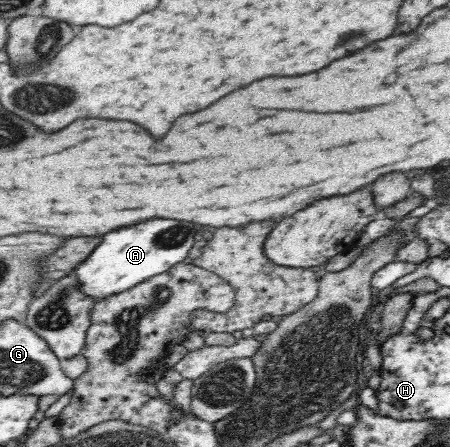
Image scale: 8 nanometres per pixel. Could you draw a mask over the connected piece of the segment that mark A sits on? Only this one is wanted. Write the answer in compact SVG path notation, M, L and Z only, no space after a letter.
M153 217L153 219L129 225L129 227L113 229L103 237L103 245L99 245L99 249L95 249L95 253L89 255L87 261L81 263L73 275L81 280L81 290L89 296L95 296L99 301L102 297L107 297L112 293L127 291L148 277L159 275L187 259L193 243L195 243L195 239L193 239L195 233L197 231L191 221L171 221L171 219L161 219L161 217Z

